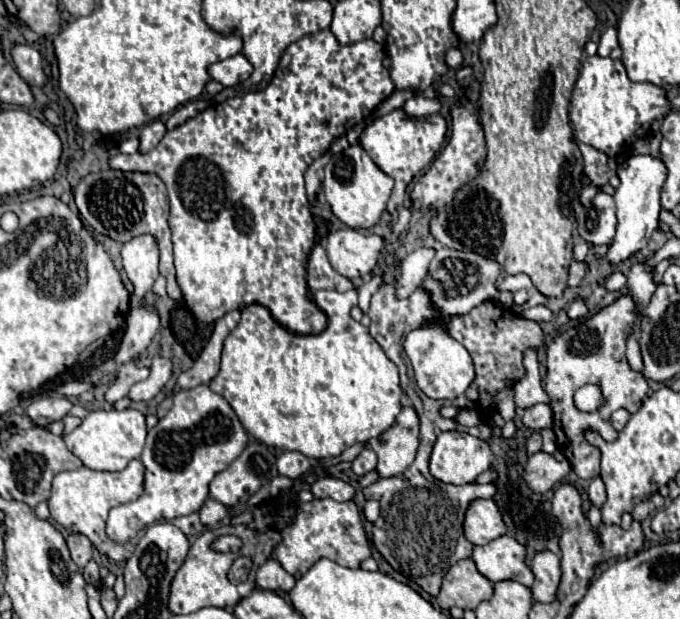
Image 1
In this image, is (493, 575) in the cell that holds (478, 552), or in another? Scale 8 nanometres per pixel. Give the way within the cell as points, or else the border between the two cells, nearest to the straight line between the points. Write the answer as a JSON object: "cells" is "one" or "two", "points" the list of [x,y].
{"cells":"one","points":[[488,563]]}

